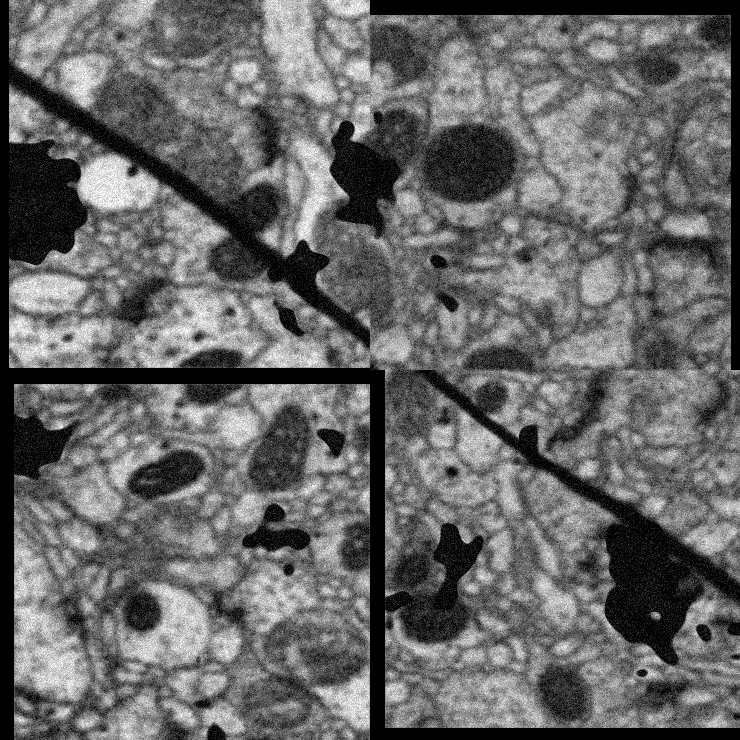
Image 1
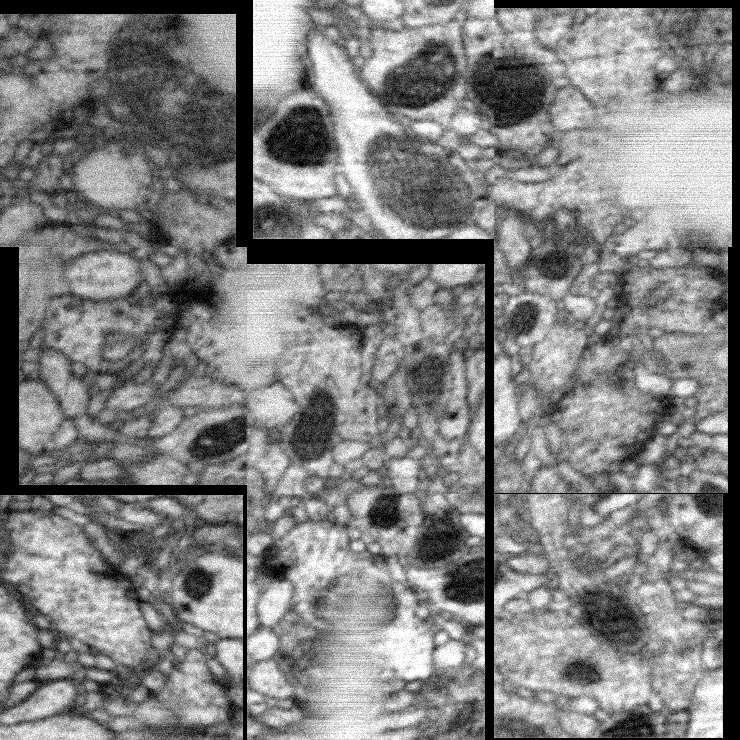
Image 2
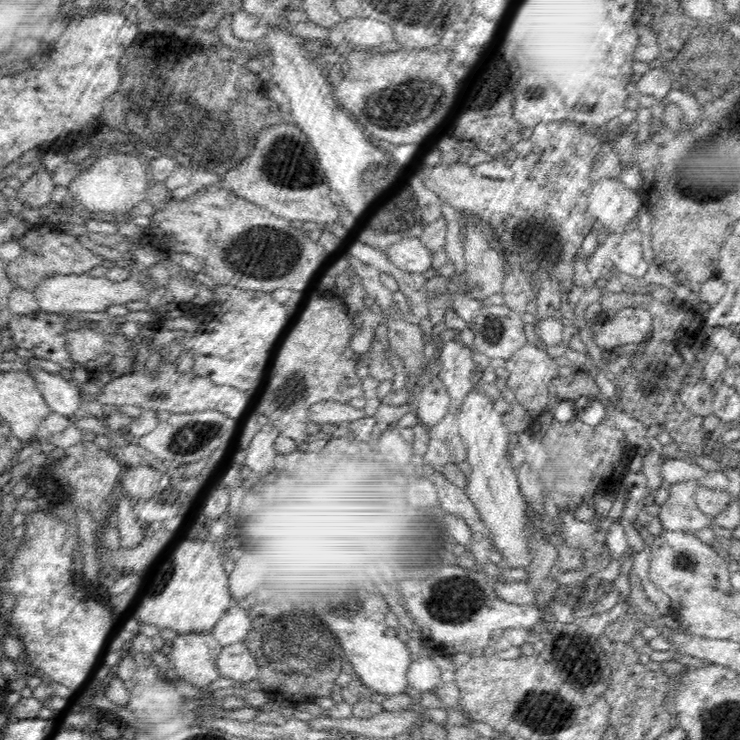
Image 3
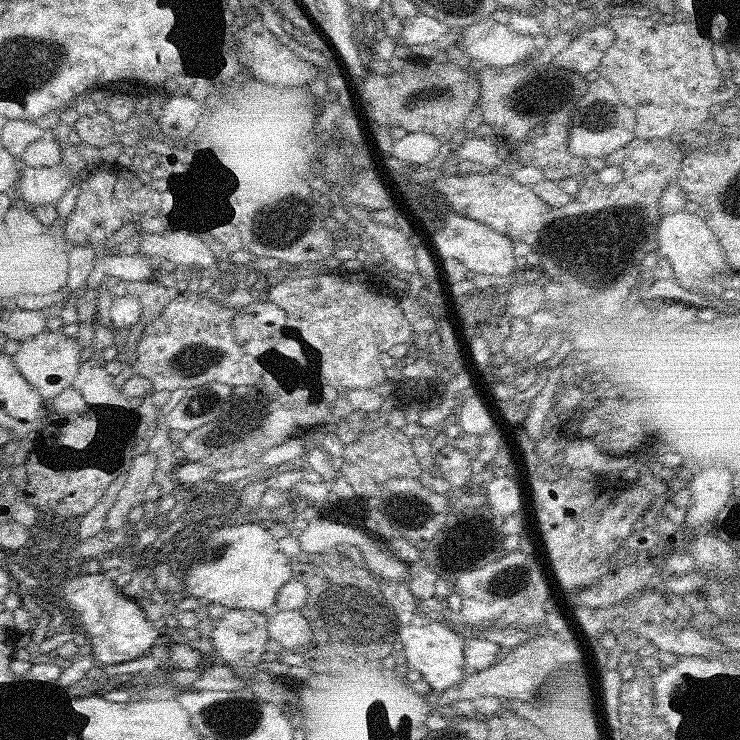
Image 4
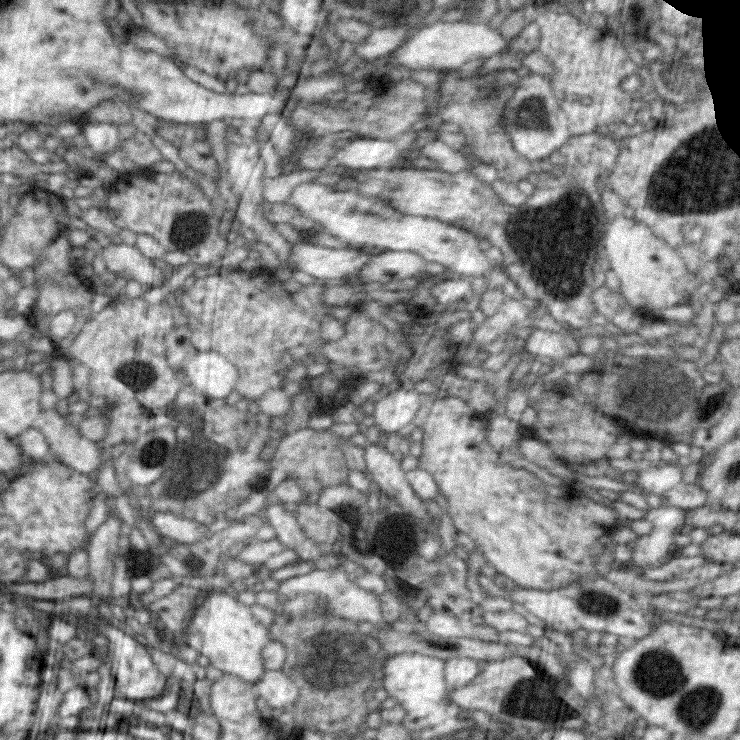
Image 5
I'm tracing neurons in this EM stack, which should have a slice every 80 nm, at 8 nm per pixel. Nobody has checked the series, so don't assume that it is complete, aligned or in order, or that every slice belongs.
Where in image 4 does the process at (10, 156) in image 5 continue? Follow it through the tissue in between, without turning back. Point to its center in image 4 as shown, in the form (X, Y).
(97, 131)

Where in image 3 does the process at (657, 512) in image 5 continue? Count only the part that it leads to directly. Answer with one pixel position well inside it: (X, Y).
(682, 513)

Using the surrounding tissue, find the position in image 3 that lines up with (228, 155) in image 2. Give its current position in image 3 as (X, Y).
(233, 164)

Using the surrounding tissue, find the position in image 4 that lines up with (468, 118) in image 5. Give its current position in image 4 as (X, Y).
(512, 120)

